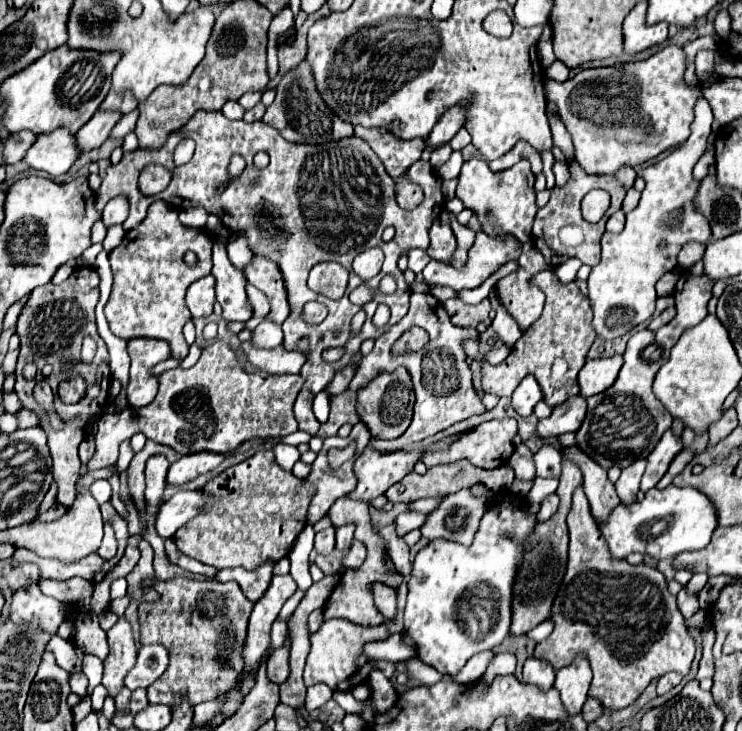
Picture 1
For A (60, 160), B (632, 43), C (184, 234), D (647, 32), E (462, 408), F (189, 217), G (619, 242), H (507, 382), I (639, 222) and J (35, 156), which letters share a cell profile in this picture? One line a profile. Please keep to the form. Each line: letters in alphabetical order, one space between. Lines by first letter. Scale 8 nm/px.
A J
B D
C
E
F
G I
H

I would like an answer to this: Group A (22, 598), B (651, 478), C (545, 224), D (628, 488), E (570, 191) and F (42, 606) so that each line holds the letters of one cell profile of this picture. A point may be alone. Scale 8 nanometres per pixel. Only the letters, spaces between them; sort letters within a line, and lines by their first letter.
A F
B
C E
D

